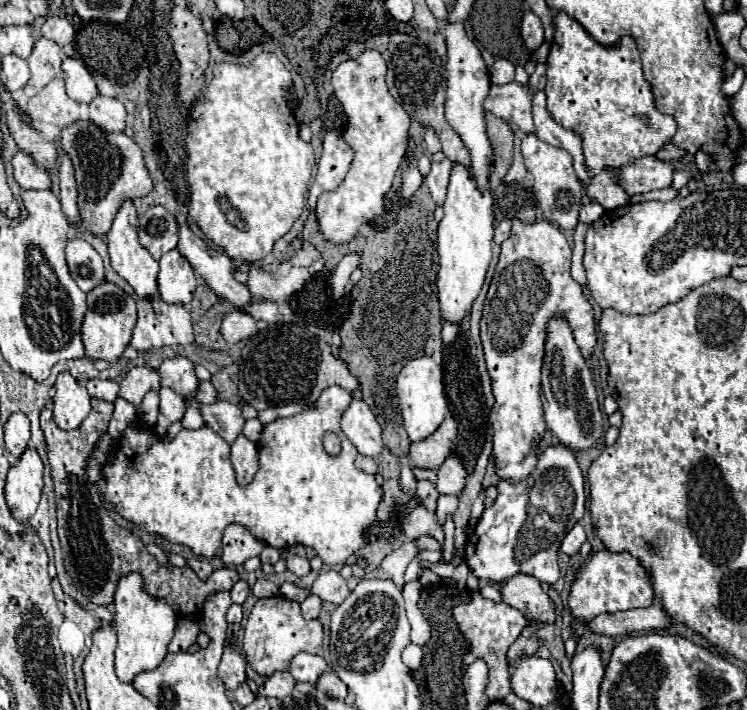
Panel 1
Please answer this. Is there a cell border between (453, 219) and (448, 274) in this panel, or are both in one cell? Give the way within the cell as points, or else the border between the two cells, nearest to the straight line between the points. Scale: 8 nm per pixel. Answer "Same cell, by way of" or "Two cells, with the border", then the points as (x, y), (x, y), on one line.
Same cell, by way of (457, 271)

